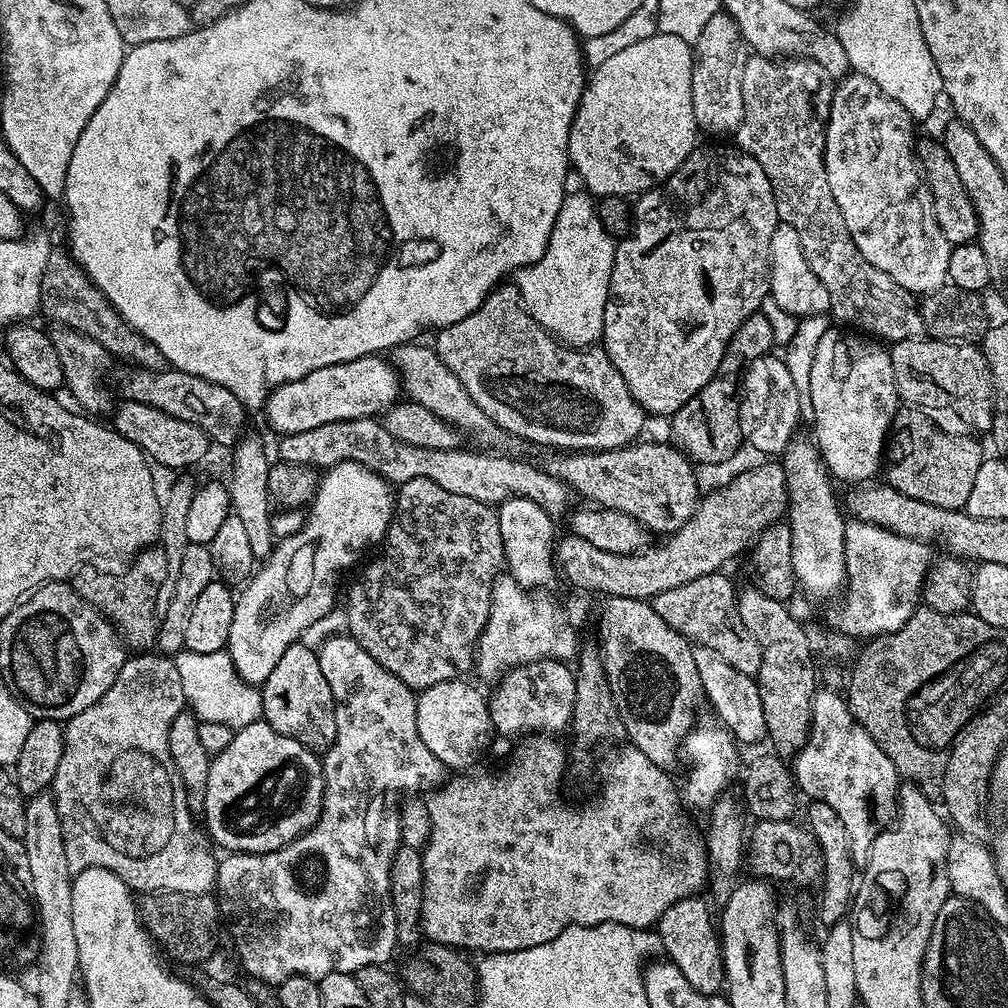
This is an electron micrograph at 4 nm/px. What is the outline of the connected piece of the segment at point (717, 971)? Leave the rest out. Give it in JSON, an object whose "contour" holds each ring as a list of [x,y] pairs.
{"contour":[[[697,894],[674,902],[674,906],[670,906],[666,914],[662,914],[658,935],[663,955],[678,966],[682,978],[686,978],[686,982],[690,982],[694,990],[715,996],[726,984],[724,960],[720,953],[720,937],[713,909],[709,901],[704,901],[702,897],[703,895]]]}

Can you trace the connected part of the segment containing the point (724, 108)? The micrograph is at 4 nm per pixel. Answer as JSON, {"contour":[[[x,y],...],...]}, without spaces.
{"contour":[[[716,12],[694,42],[695,64],[691,76],[691,102],[699,131],[722,136],[733,135],[742,122],[742,75],[748,50],[731,15]]]}

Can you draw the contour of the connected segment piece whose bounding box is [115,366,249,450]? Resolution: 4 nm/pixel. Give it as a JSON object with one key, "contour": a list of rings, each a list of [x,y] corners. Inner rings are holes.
{"contour":[[[124,366],[116,380],[116,388],[115,391],[120,391],[124,400],[154,406],[167,416],[182,418],[182,422],[194,422],[194,426],[205,432],[213,445],[221,444],[226,450],[239,443],[245,435],[244,423],[247,422],[249,413],[242,402],[238,402],[238,398],[234,398],[234,394],[230,394],[226,386],[218,386],[218,382],[198,378],[198,374],[179,372],[171,366],[164,372],[149,372],[137,366]]]}

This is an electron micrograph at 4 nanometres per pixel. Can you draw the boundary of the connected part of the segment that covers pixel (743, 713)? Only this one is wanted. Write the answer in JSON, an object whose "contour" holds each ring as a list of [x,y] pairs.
{"contour":[[[695,645],[693,647],[694,661],[698,676],[702,682],[707,703],[720,718],[719,723],[732,733],[733,737],[744,742],[758,742],[767,737],[765,726],[765,712],[761,702],[760,688],[757,679],[735,670],[734,666],[719,657],[710,647]]]}

